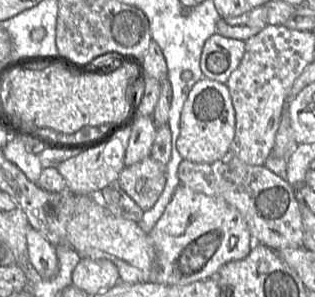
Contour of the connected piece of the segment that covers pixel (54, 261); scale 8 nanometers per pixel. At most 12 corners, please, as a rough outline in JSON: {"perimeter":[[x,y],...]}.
{"perimeter":[[32,227],[30,262],[44,279],[58,273],[55,247]]}

